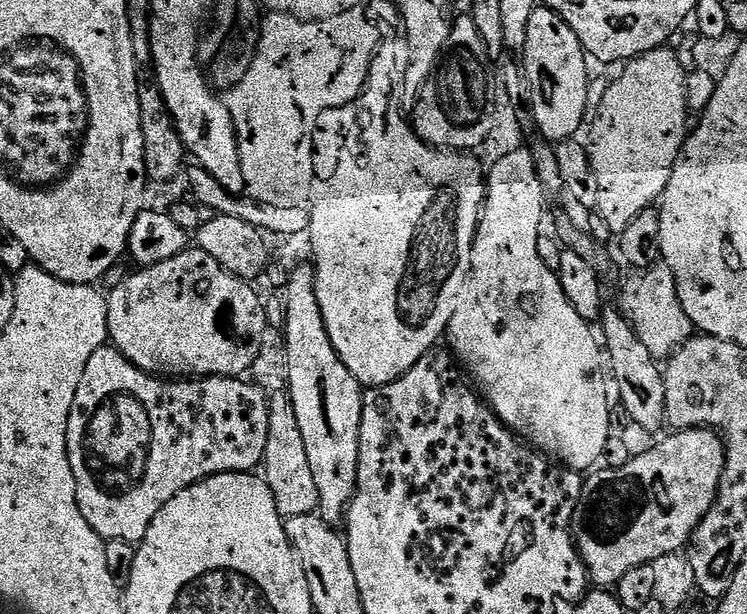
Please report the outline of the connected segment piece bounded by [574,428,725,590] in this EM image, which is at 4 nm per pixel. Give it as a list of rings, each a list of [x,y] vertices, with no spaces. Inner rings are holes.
[[[691,428],[675,431],[658,446],[640,453],[624,468],[624,477],[608,484],[596,501],[579,513],[574,524],[576,548],[593,585],[608,590],[620,583],[630,570],[650,566],[658,558],[683,551],[694,529],[716,502],[725,464],[723,439],[711,429]]]

